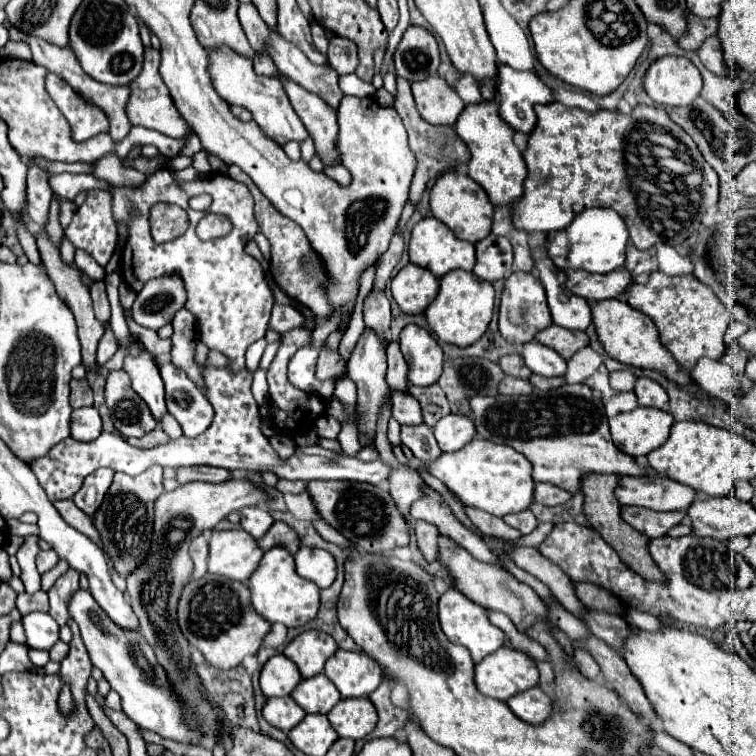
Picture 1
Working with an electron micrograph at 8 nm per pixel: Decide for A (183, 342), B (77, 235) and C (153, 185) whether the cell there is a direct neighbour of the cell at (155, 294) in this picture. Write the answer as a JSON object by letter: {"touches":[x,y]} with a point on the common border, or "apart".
{"A":{"touches":[176,313]},"B":"apart","C":{"touches":[168,275]}}

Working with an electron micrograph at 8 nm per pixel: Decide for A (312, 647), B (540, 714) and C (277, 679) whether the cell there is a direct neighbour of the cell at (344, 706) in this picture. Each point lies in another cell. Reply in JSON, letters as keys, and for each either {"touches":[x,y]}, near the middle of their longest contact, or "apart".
{"A":"apart","B":"apart","C":"apart"}

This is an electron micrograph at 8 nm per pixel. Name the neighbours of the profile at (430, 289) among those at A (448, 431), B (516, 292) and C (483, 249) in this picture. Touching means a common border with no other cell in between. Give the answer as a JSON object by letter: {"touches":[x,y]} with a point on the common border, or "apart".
{"A":"apart","B":"apart","C":"apart"}

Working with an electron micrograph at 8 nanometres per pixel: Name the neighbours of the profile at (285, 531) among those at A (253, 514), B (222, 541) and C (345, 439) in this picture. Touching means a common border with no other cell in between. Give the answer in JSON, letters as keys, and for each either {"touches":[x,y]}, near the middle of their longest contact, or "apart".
{"A":{"touches":[266,531]},"B":{"touches":[259,546]},"C":"apart"}

